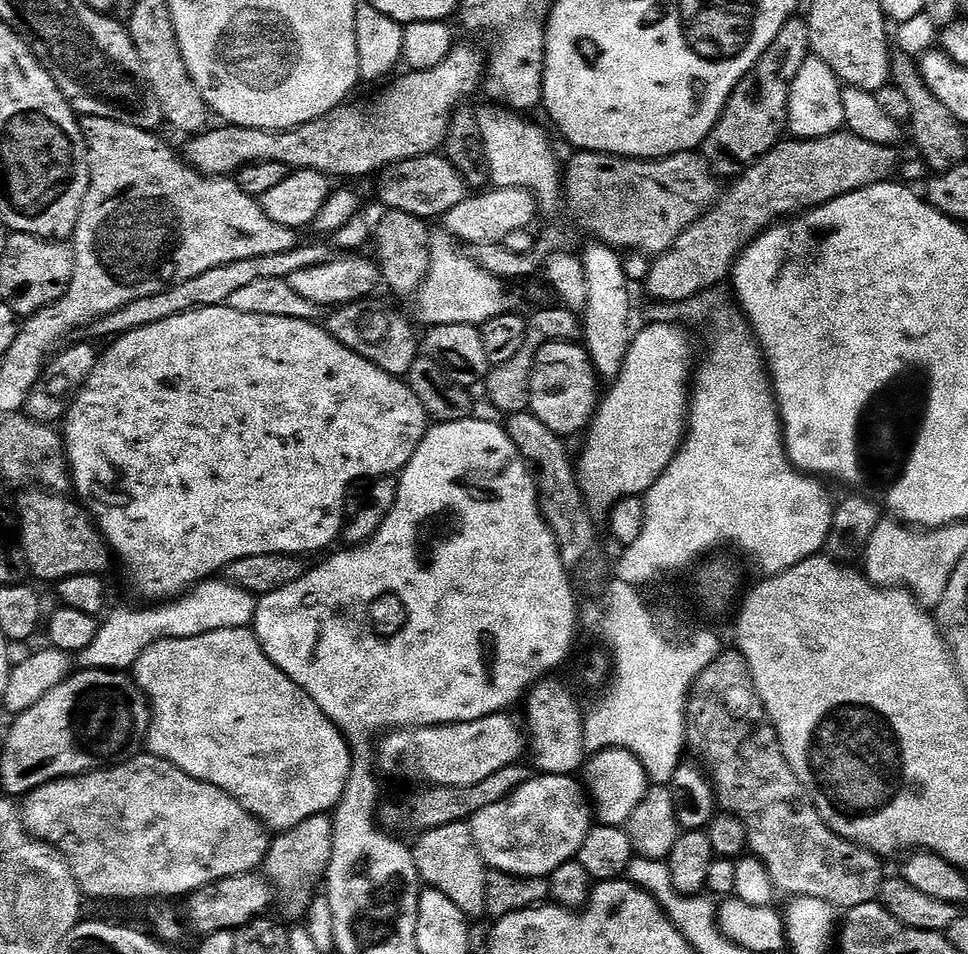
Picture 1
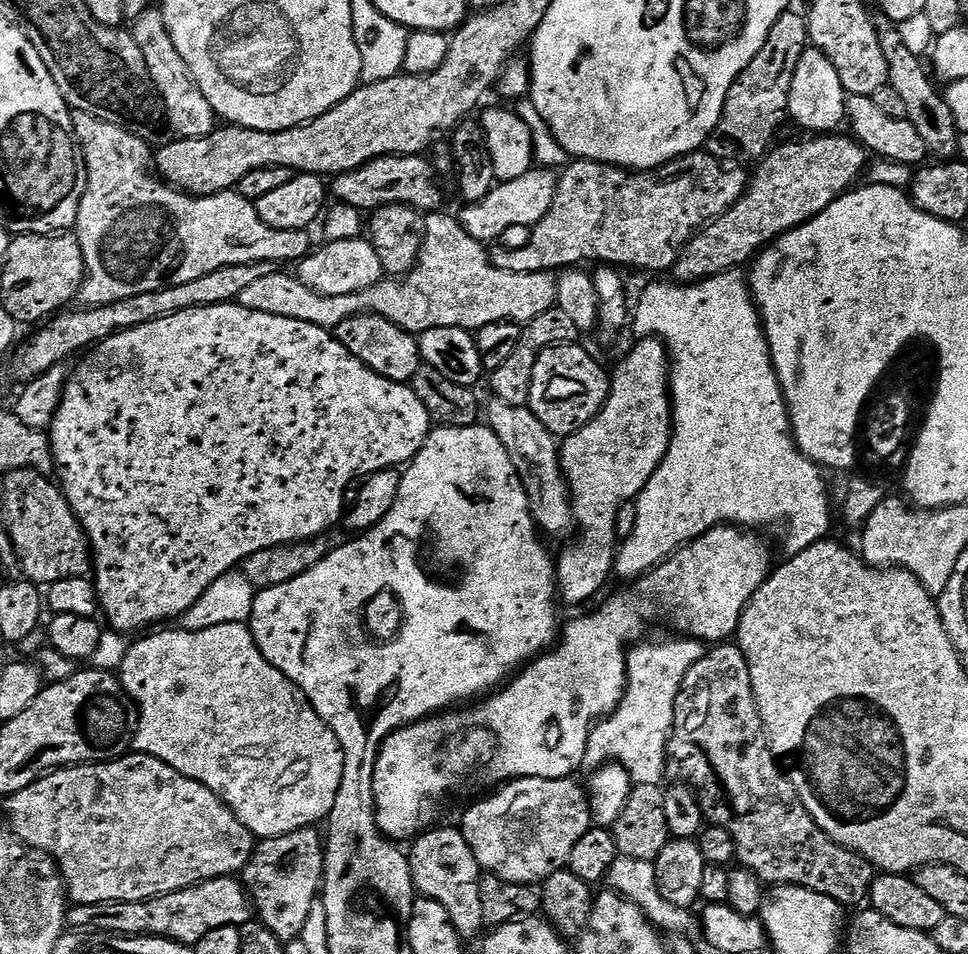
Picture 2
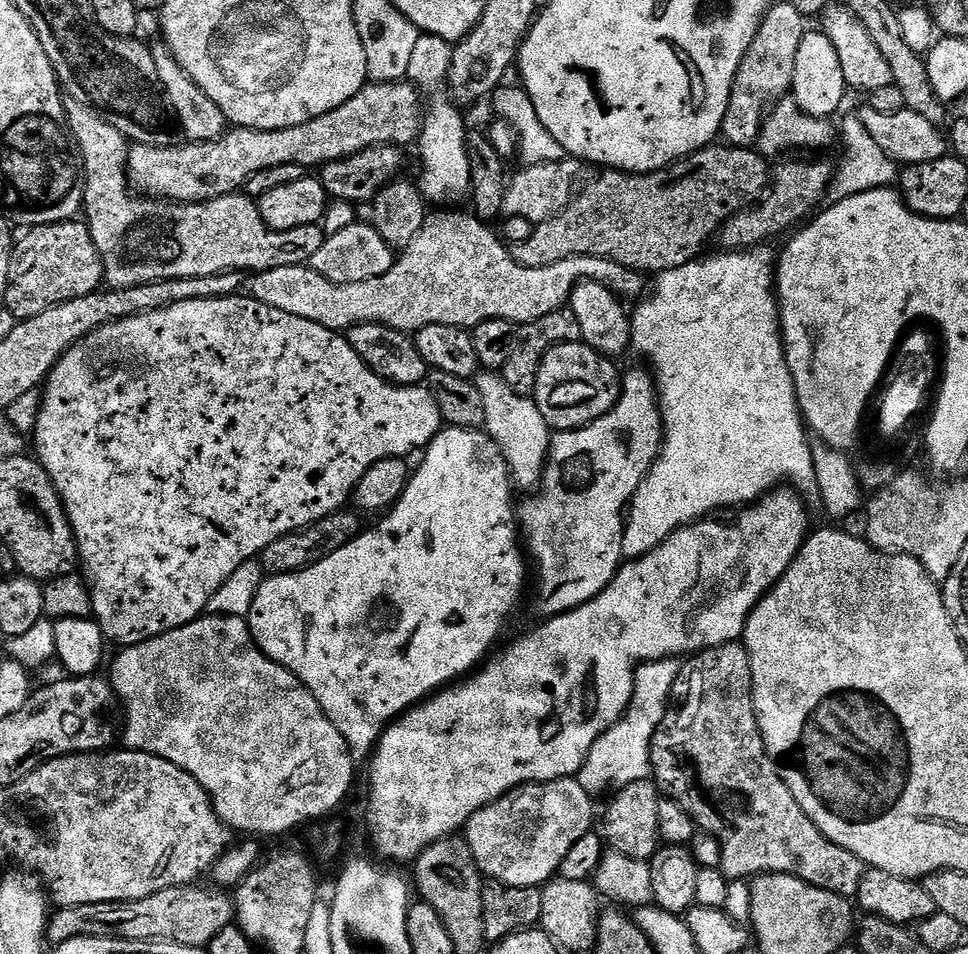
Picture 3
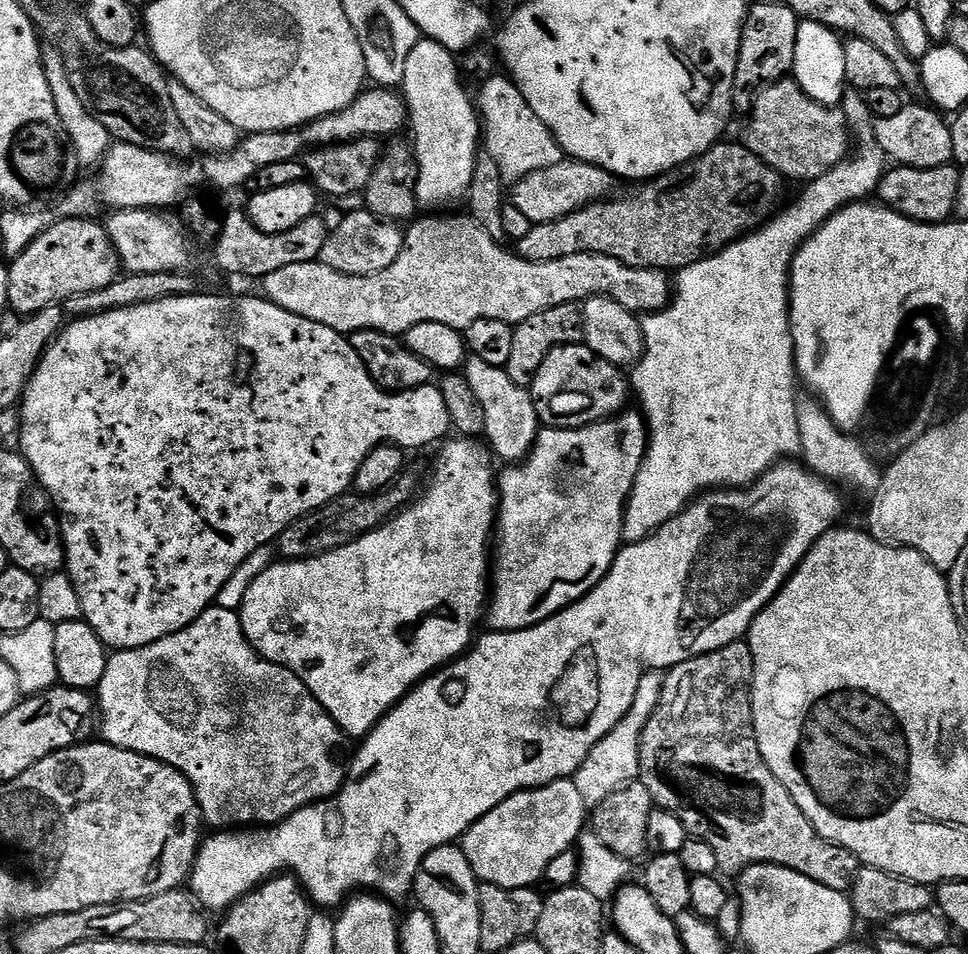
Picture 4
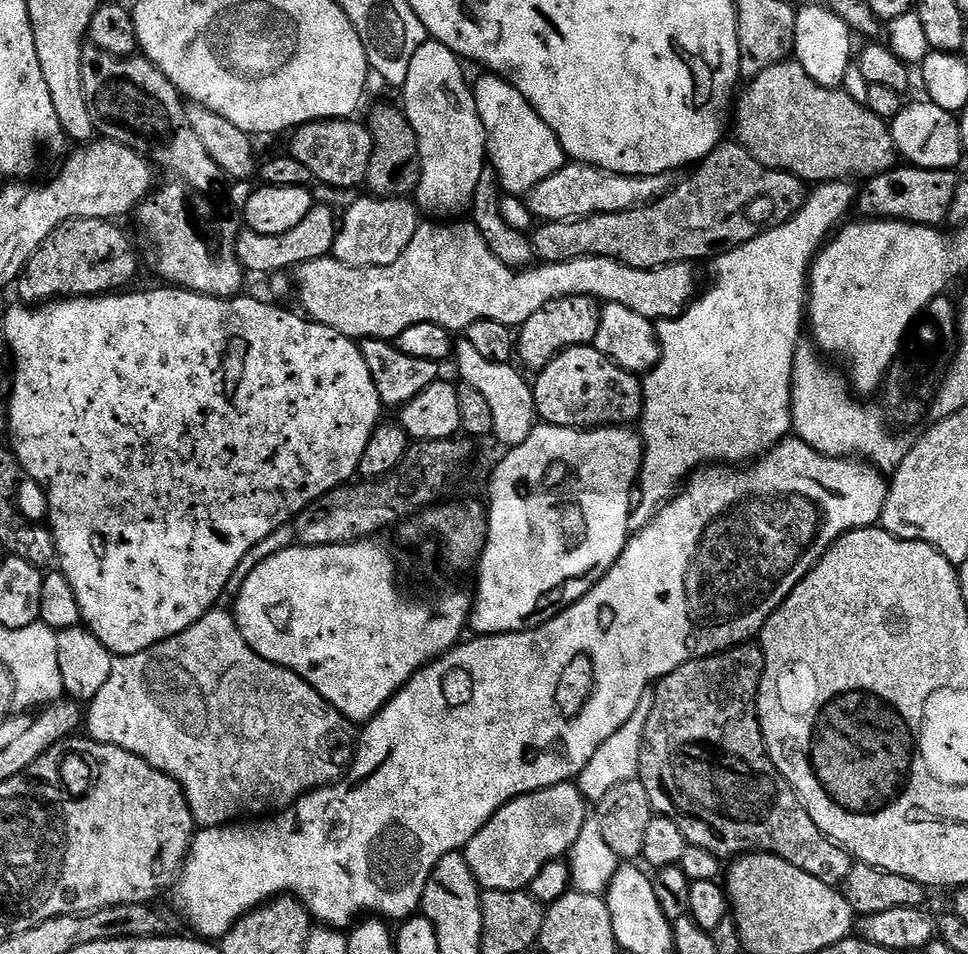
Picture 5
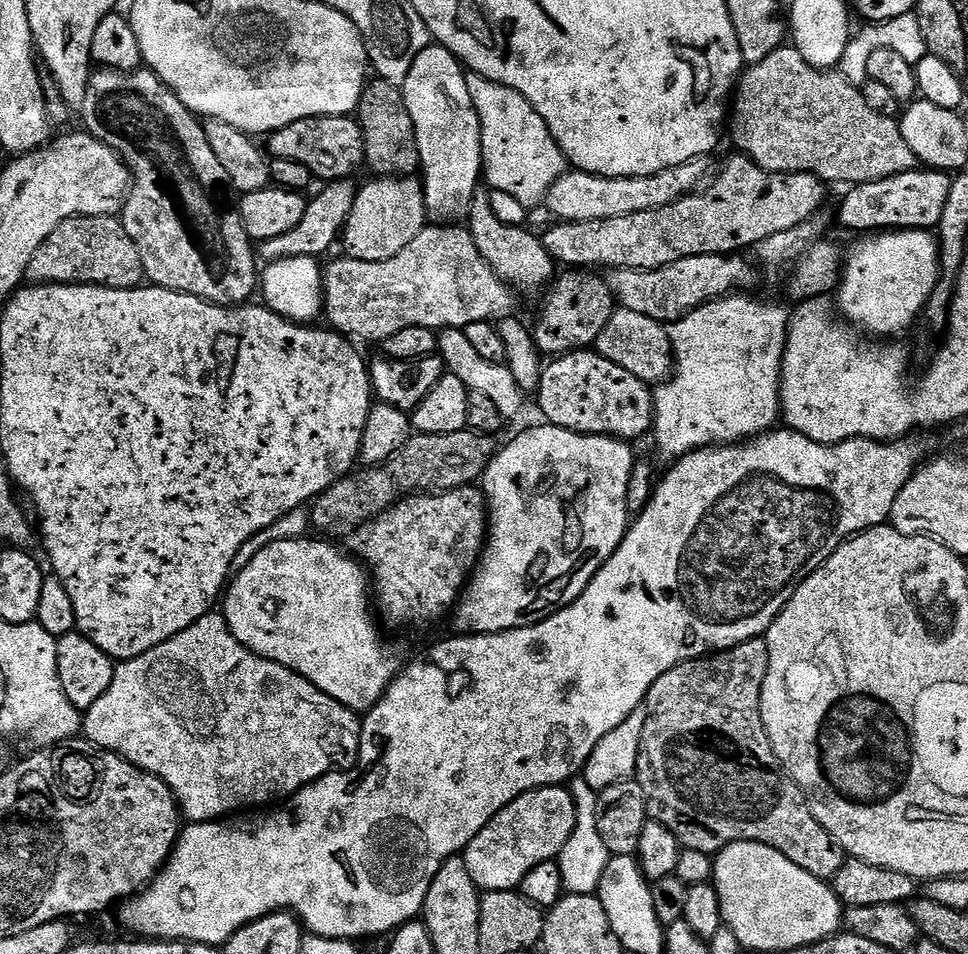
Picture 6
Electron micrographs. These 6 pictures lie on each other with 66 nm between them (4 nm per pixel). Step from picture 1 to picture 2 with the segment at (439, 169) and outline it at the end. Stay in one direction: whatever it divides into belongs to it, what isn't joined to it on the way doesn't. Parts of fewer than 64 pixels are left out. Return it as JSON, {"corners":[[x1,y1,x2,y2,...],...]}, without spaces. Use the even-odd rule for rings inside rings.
{"corners":[[427,155,383,156,374,158,349,172,341,172,330,184,337,201,361,210,375,210,387,204,405,204,422,213,438,212,445,207,444,188,432,169]]}

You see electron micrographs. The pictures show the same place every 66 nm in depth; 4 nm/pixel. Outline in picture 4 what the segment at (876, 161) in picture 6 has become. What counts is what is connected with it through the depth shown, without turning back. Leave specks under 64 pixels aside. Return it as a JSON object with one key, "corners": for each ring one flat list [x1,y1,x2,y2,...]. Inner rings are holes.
{"corners":[[792,78,774,80,770,84,764,85,756,93,752,102,752,110,747,113,746,120,748,120,748,129,742,136,742,143,754,155,762,158,762,162,766,162,789,181,811,182,817,180,822,174,826,174,831,168,838,166,838,162,842,162,850,152,848,120,843,111,836,106,814,102,814,98,805,94,802,86,796,84,795,79]]}

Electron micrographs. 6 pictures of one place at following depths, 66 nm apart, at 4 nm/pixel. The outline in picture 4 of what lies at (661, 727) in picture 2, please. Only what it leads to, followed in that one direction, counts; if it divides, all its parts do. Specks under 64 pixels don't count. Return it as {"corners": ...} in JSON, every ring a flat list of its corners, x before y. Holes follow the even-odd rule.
{"corners":[[664,672,644,673,626,718,622,718,622,722,618,722,618,726,614,726,614,730,610,730,610,734,606,734,606,738,602,738,602,742,598,742,594,750,586,754,586,762,578,766,574,779,578,794,582,794,582,802,589,809,595,810,599,804,606,802,606,798,610,798,610,794,614,794,614,790,622,790,622,786,633,783,639,777,642,730,646,730,646,722,650,722,650,714,654,714,658,698,662,698,664,678]]}

